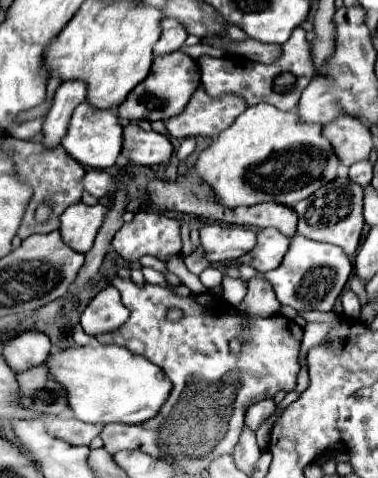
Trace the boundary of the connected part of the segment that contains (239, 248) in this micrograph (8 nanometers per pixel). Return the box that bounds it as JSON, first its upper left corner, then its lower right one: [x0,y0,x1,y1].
[200,224,256,262]

